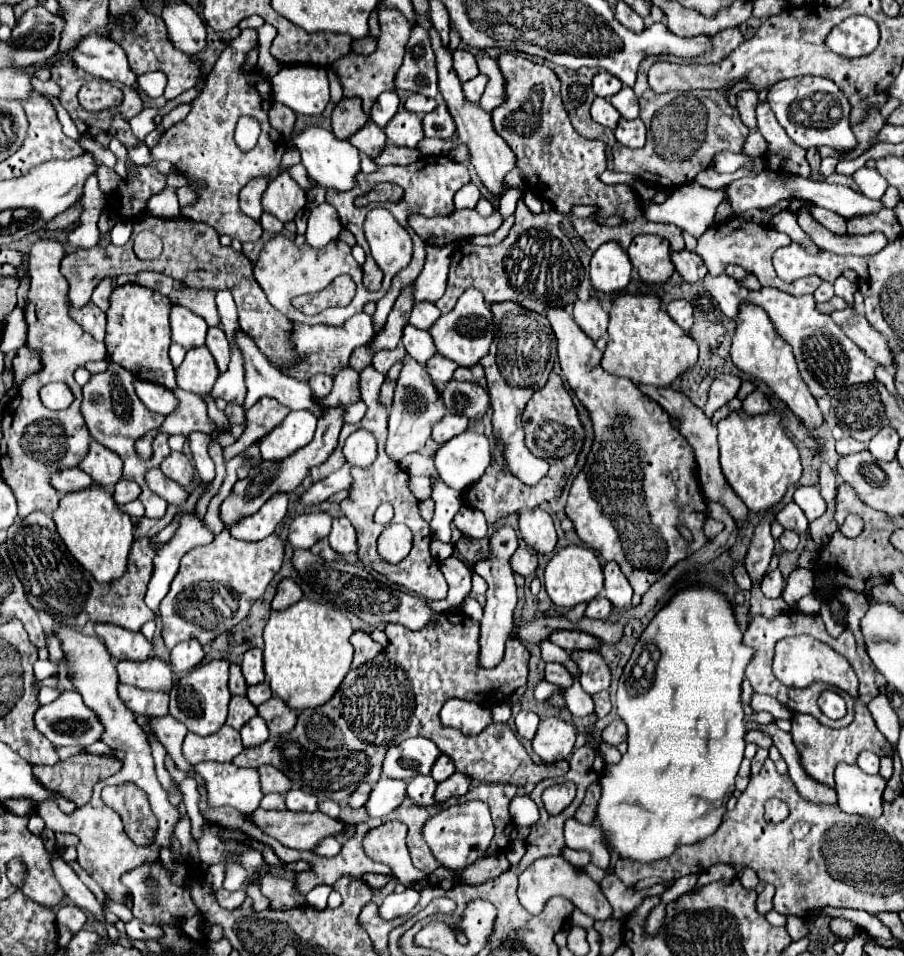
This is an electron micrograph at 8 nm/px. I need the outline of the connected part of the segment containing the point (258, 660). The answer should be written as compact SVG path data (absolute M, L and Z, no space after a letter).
M248 649L242 657L242 673L248 685L256 685L264 681L264 661L262 649Z

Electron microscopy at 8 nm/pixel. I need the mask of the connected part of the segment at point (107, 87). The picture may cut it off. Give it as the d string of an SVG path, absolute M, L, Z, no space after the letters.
M96 79L80 89L78 99L88 111L102 111L118 107L118 103L122 103L122 91L108 81Z

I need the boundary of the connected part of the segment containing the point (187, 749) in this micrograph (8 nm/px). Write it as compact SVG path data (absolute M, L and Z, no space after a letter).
M224 725L218 733L208 737L188 733L184 739L182 753L190 765L196 765L202 761L232 761L242 749L244 745L240 741L240 731L232 729L230 725Z

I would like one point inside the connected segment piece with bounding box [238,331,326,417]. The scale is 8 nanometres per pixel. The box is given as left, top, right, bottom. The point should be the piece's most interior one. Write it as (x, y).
(263, 379)

